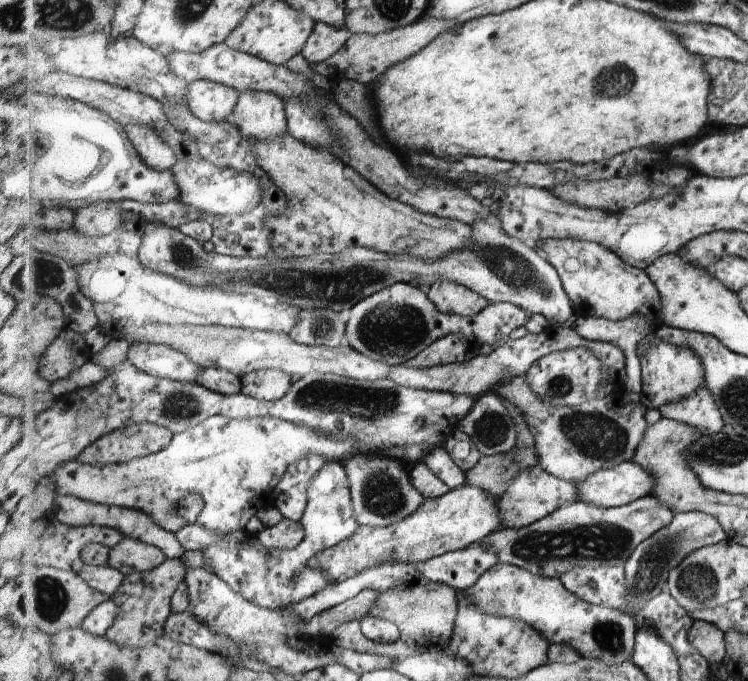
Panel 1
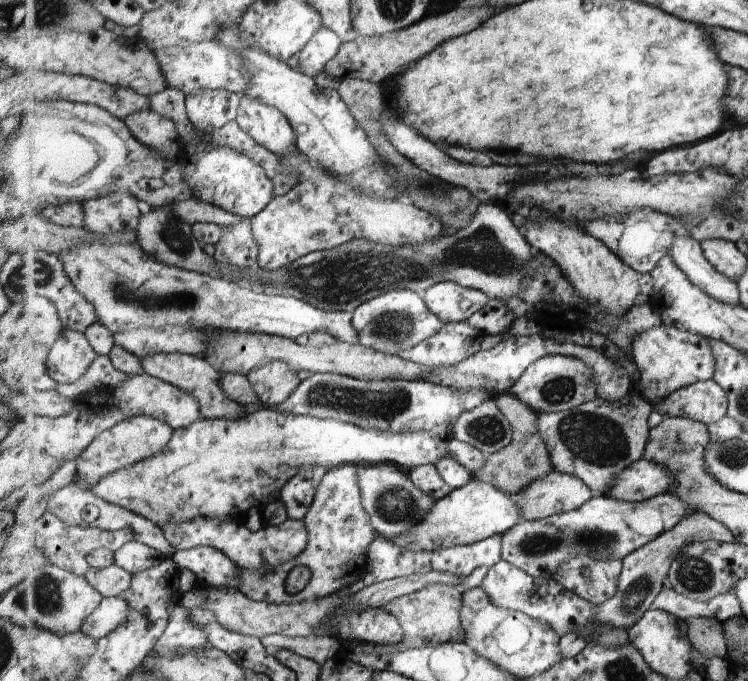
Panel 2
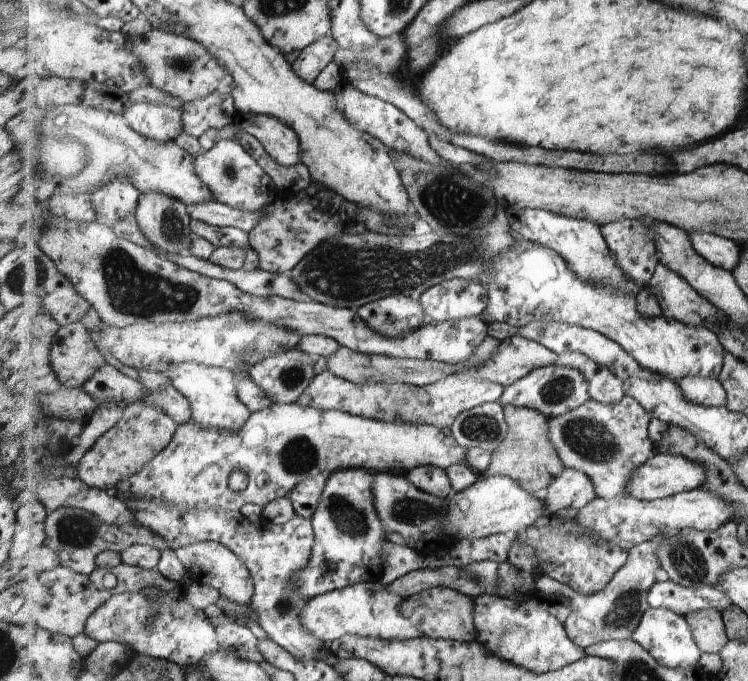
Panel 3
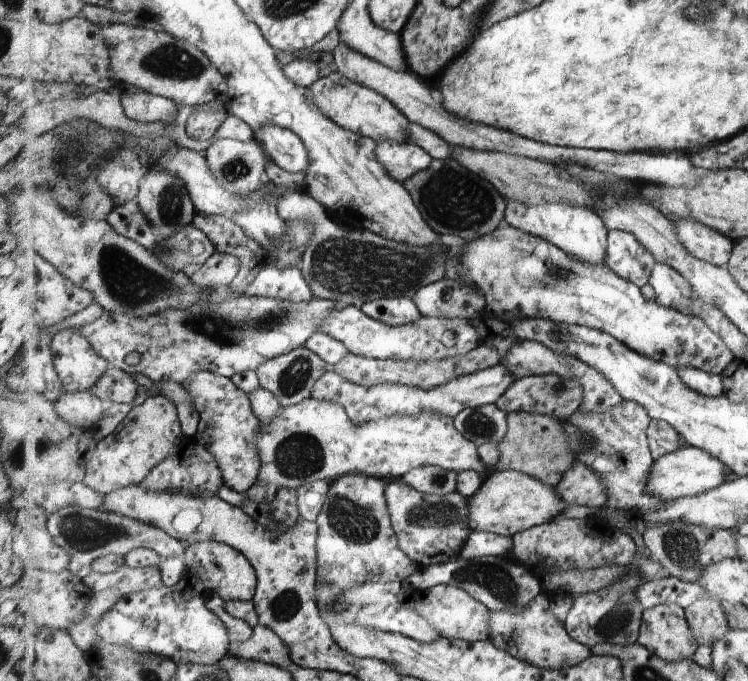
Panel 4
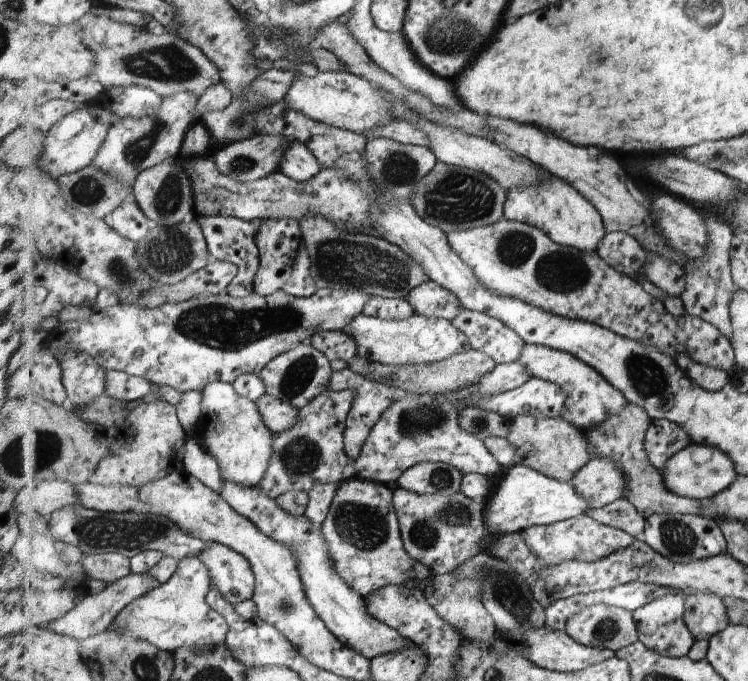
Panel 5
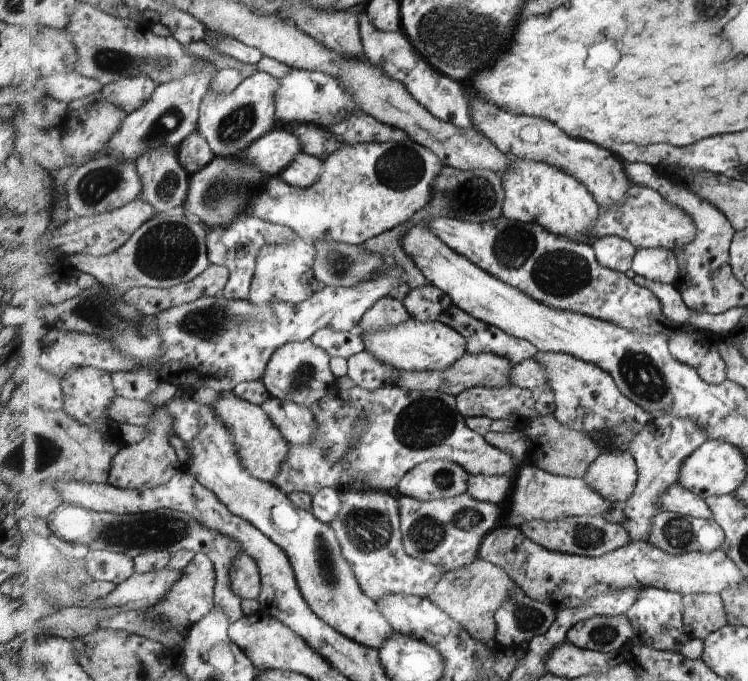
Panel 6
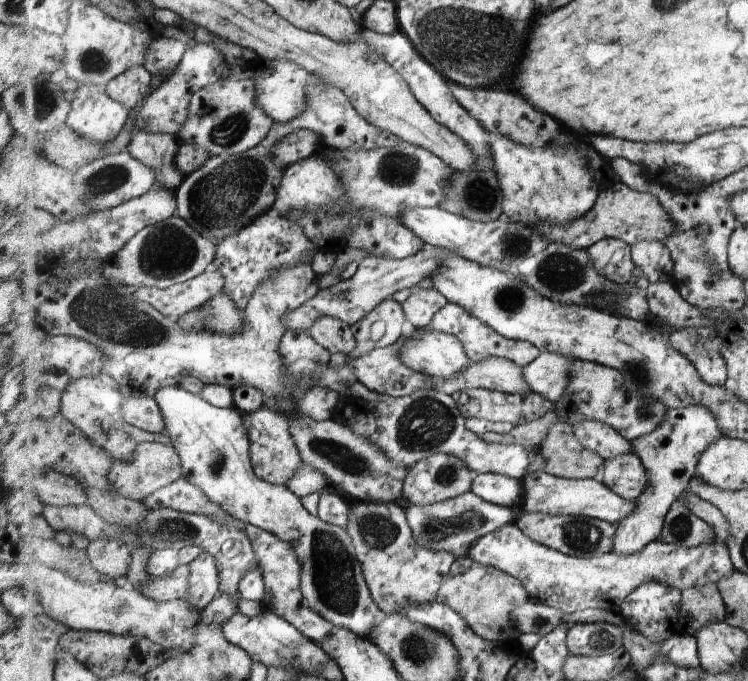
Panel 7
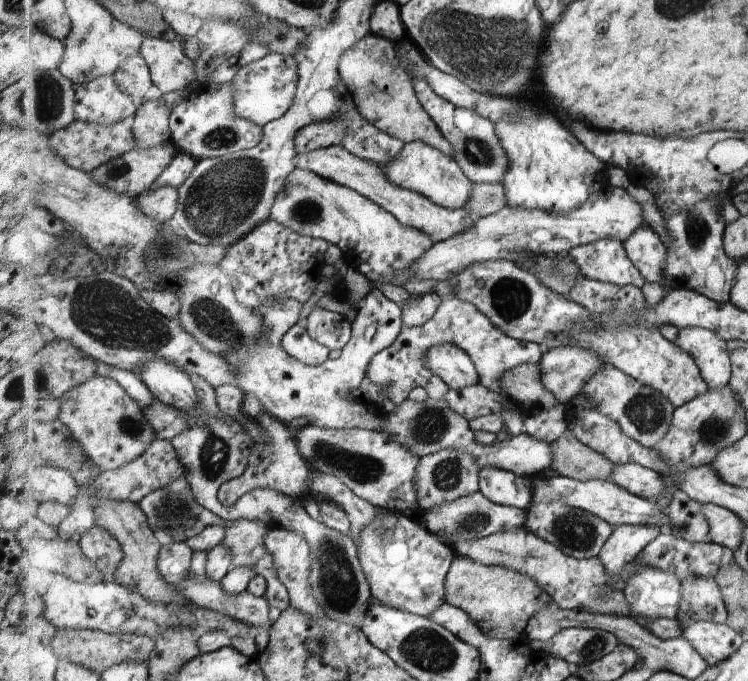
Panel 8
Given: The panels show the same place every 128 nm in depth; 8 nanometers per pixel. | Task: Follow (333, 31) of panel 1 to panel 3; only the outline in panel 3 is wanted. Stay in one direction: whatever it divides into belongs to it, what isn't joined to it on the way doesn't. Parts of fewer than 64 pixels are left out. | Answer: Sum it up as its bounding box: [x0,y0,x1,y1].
[292,34,340,83]

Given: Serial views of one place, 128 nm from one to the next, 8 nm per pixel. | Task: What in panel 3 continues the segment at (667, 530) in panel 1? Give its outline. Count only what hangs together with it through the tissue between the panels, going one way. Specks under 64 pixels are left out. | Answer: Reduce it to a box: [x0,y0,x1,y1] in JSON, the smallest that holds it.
[536,538,662,649]

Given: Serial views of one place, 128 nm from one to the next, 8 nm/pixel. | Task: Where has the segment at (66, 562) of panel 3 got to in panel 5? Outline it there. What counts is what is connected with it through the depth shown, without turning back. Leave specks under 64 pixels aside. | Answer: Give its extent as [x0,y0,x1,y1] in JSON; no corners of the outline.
[49,504,208,561]

